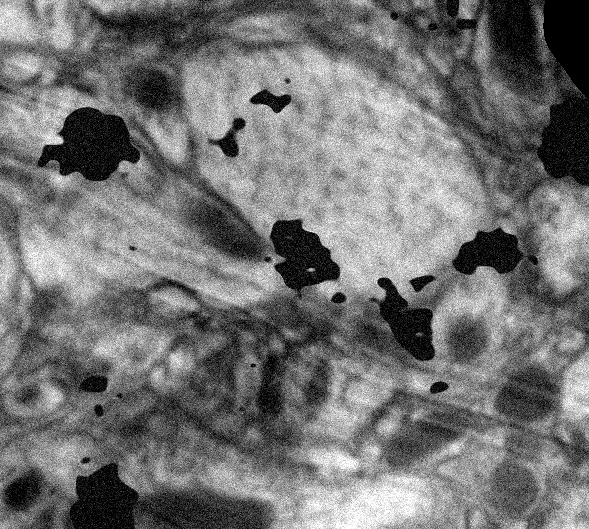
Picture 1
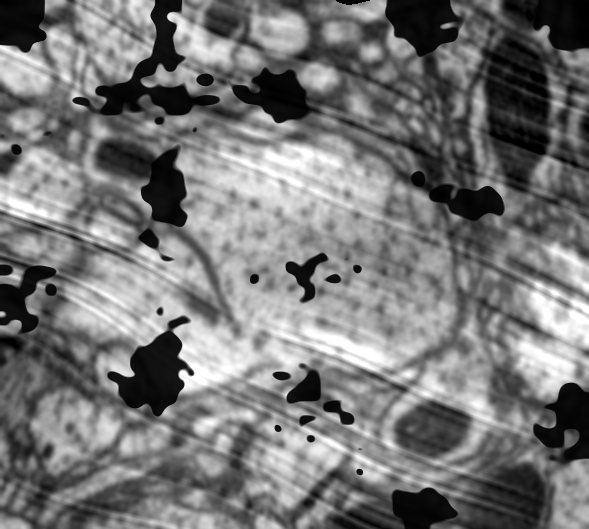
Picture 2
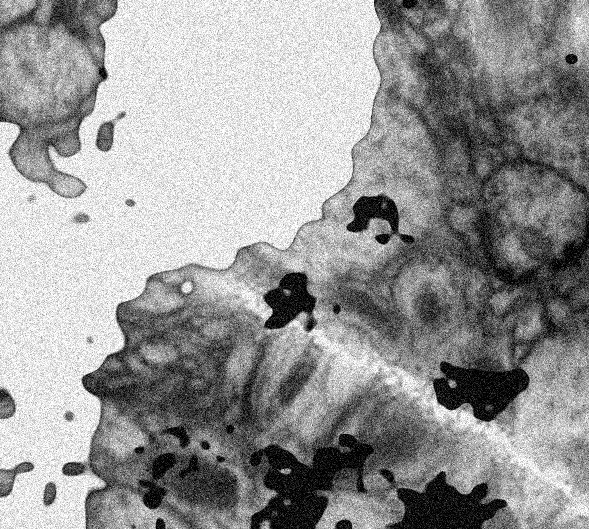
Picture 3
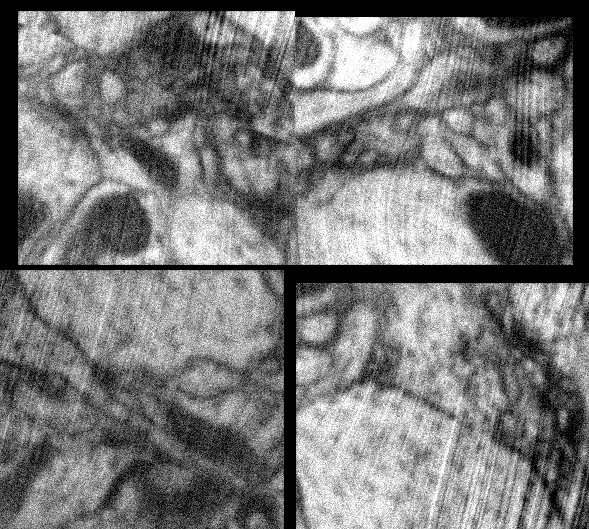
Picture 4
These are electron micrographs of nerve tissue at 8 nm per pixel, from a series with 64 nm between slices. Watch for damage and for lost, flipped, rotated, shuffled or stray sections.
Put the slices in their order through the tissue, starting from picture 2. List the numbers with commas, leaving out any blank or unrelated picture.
2, 1, 3, 4

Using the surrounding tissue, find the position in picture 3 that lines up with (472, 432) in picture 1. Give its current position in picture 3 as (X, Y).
(441, 452)

